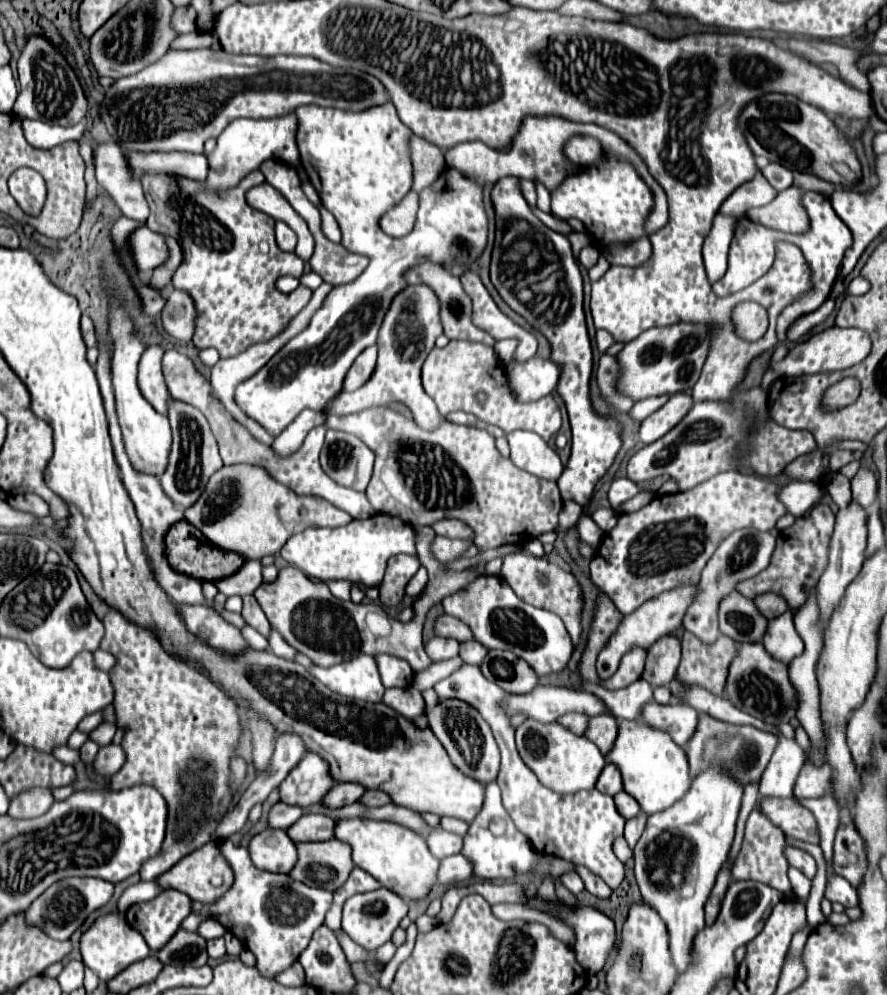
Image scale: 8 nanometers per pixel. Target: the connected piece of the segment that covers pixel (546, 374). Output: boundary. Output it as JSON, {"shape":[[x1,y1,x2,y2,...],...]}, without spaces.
{"shape":[[532,357,526,363,510,361,510,365,506,367,512,395,522,403,532,403,550,395,556,389,558,375,560,367,556,367,556,363,552,363,550,359,540,357]]}

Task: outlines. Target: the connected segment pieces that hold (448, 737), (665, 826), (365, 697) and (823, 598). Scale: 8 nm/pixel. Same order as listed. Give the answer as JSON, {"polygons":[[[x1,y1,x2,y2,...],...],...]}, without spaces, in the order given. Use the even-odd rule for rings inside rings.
{"polygons":[[[442,699,438,707,430,709,426,715,430,719,434,735,438,737,458,771,476,779,482,785,496,781,500,769,500,751,492,737,490,725,482,719,482,715,478,715,478,711,474,711,474,707,466,707,466,703,458,699]],[[710,767,692,781,688,793,678,803,650,815,634,847,636,881,642,899,666,923,670,953,678,973,690,967,694,937,704,929,704,905,734,841,742,791,742,785,722,773,720,767],[664,831,668,831,668,867,648,867,648,859,652,857,650,849]],[[358,655,328,669,314,665,310,673,340,695,370,703,382,701,384,685,372,655]],[[850,499,850,503,844,509,838,509,838,513,836,513,836,527,834,527,834,535,832,535,832,543,830,543,830,565,822,573,822,577,818,581,818,587,816,587,818,589,818,603,822,607,824,627,826,627,834,607,842,599,846,587,854,581,854,577,862,569,864,557,866,557,864,555,866,553,866,537,868,537,866,519,868,519,866,509,862,505,858,505,854,499]]]}

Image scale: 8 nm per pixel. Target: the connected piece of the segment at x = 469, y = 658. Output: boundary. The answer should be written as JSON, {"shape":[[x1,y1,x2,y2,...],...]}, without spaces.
{"shape":[[468,641,468,643,460,643,460,657,464,663,470,665,478,665,482,663,482,659,486,657,486,647,480,645,478,641]]}

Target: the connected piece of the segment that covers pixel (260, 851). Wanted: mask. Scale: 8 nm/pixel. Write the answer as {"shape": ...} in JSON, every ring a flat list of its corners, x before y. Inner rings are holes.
{"shape":[[264,829,254,835,248,845,248,853,258,869,270,873,290,873,296,863,296,845,282,829]]}

